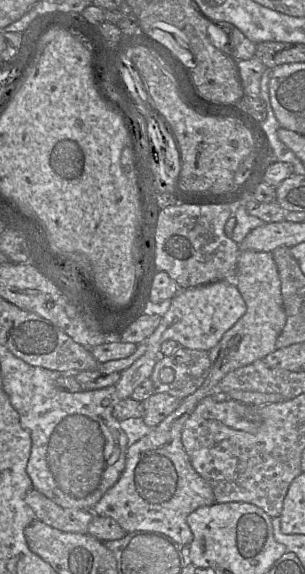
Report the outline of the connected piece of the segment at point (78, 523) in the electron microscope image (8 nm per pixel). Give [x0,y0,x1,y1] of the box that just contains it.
[25,488,95,533]

